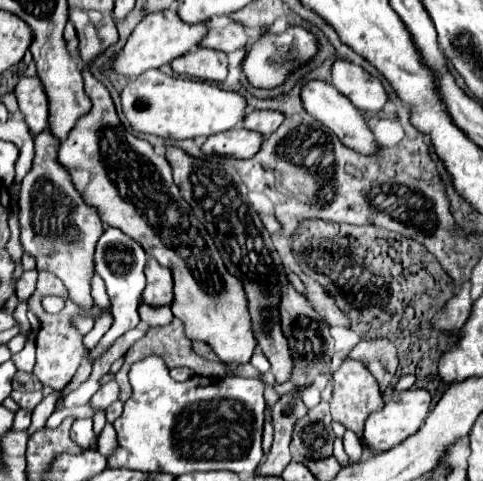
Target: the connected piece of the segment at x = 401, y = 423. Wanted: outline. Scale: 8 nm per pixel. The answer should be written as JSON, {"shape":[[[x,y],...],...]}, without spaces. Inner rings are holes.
{"shape":[[[410,388],[410,390],[404,390],[404,392],[396,392],[392,396],[392,400],[388,400],[384,404],[382,410],[372,412],[368,416],[366,428],[364,428],[362,438],[360,438],[362,446],[370,452],[386,452],[392,446],[404,442],[408,436],[418,432],[418,428],[424,424],[426,416],[430,414],[430,402],[432,402],[432,396],[424,388]]]}

